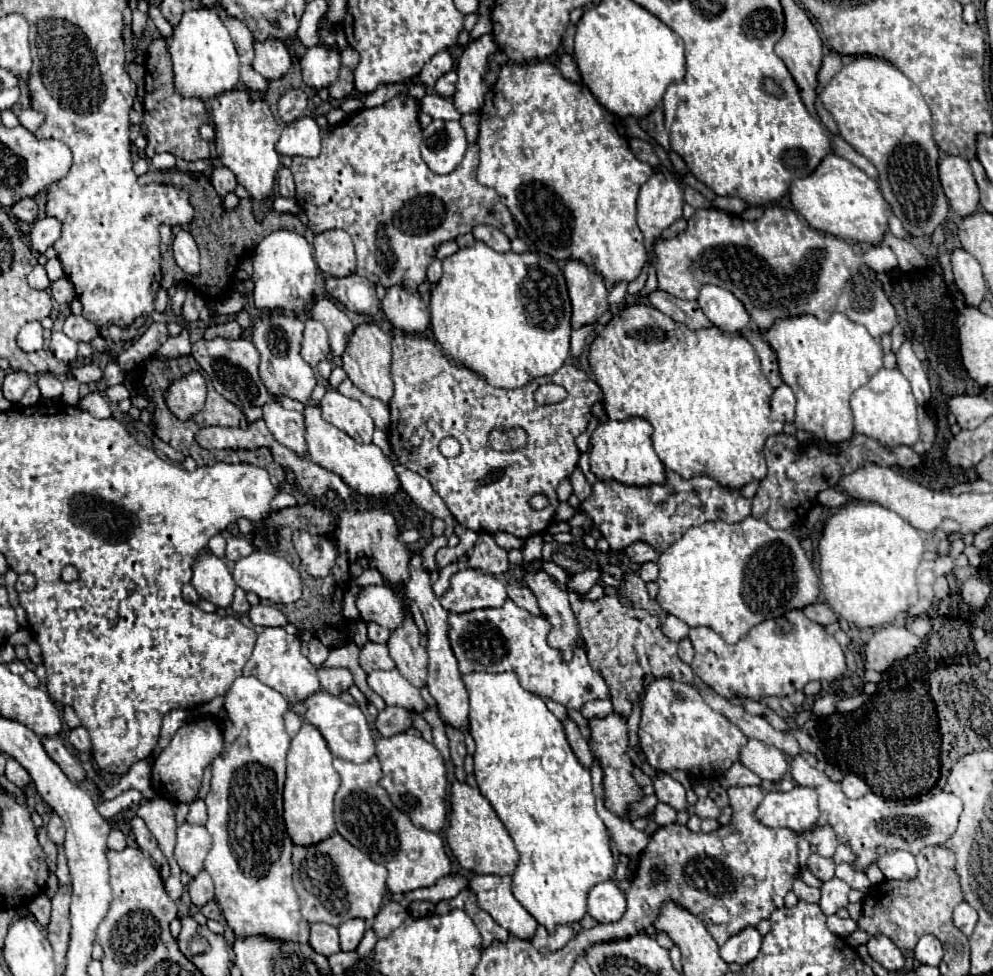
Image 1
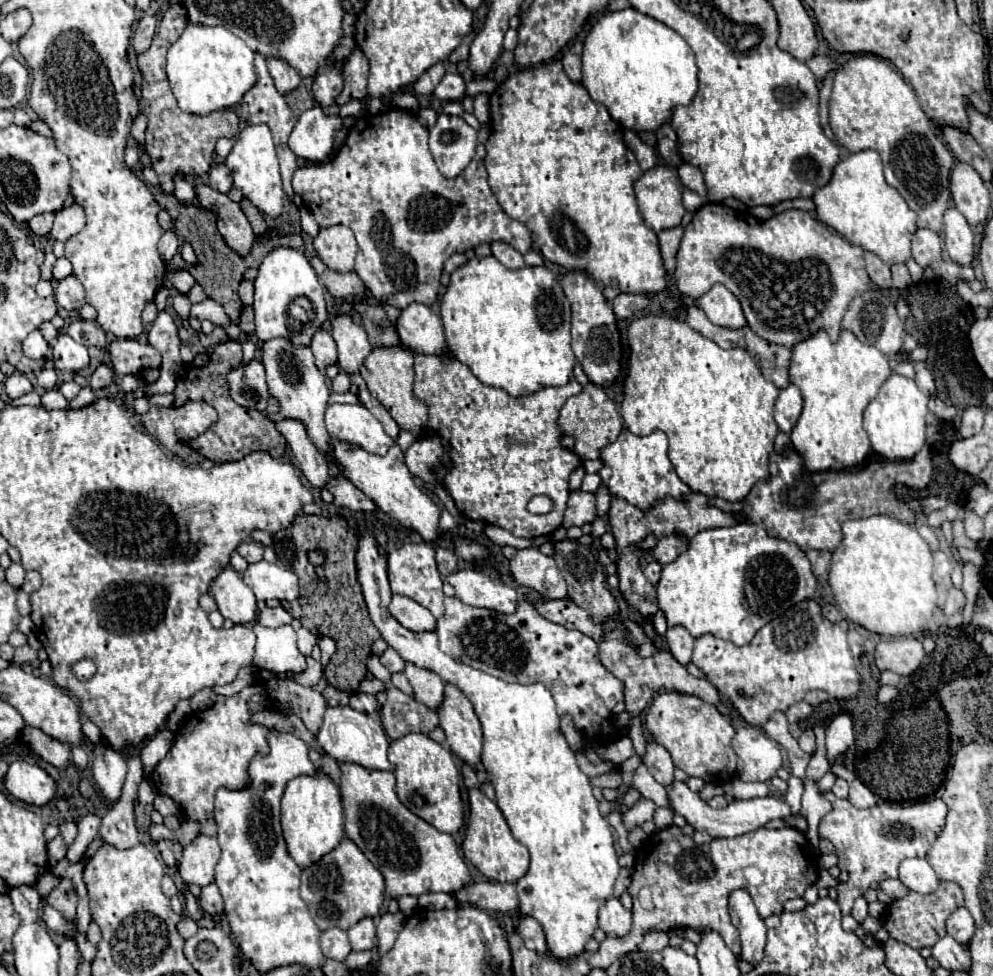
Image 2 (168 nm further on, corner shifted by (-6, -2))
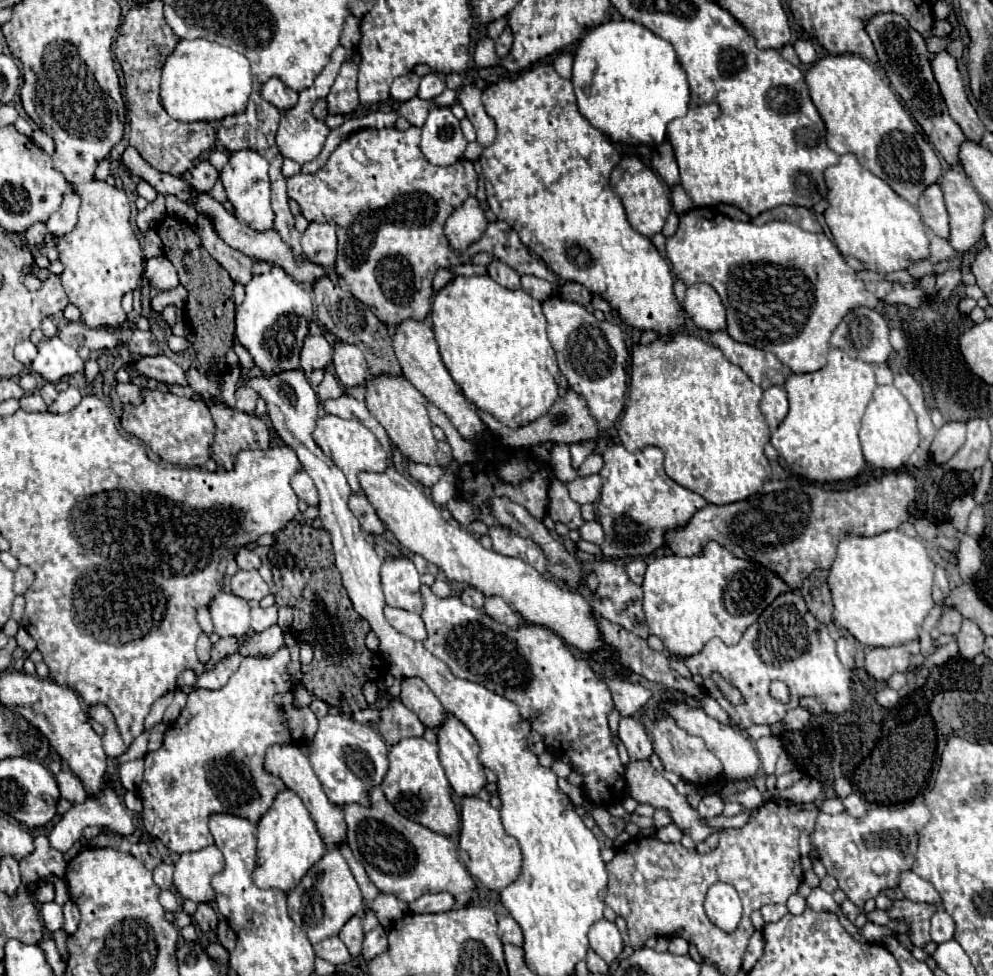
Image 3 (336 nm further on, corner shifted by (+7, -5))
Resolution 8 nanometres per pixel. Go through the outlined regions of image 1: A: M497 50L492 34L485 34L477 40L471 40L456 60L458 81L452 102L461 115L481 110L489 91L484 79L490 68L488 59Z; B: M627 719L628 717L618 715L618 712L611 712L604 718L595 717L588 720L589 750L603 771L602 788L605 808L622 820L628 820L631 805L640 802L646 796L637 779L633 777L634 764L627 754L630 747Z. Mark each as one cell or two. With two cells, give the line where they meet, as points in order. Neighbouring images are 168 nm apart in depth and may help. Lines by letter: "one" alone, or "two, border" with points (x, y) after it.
A: one
B: one

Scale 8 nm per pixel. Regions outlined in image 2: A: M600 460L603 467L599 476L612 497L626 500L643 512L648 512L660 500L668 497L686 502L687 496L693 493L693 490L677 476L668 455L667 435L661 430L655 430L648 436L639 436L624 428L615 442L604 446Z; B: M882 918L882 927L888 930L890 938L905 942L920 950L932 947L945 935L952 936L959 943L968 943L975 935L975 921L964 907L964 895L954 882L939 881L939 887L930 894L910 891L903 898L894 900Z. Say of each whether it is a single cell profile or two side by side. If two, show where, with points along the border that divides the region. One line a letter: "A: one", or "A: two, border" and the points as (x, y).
A: one
B: two, border (963, 907), (959, 906), (945, 920), (946, 934)

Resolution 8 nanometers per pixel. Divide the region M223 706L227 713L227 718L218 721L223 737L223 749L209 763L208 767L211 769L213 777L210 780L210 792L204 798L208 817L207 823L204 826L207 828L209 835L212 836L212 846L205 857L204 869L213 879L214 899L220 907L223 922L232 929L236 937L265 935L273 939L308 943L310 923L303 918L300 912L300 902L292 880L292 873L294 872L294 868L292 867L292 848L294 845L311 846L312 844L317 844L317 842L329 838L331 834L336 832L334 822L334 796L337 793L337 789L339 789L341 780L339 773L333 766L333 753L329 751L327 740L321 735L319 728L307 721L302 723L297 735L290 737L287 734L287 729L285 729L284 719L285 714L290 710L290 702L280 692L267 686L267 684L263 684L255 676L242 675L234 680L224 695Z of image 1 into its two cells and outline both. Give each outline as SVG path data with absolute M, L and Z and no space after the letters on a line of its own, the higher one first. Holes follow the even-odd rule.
M239 676L233 681L229 690L224 695L225 712L227 718L225 720L219 720L219 726L223 737L223 749L216 758L213 758L209 763L209 768L213 773L211 778L210 792L206 794L204 801L207 811L207 823L204 825L207 828L209 835L212 836L212 846L207 853L204 861L204 869L209 873L209 876L213 879L214 883L214 899L220 907L223 922L228 925L236 937L244 937L249 935L265 935L268 938L285 940L285 941L297 941L301 943L308 943L310 935L310 923L303 918L300 912L300 902L298 900L298 894L296 894L294 883L292 880L292 873L294 868L292 867L292 848L293 841L287 832L285 821L283 819L284 803L283 803L283 789L286 779L286 754L289 750L291 737L287 734L285 729L285 714L290 710L290 702L281 695L280 692L273 688L263 684L255 676Z
M307 721L297 735L291 737L286 754L286 779L283 789L283 819L293 845L311 846L336 832L334 796L341 784L333 766L334 756L319 728Z

